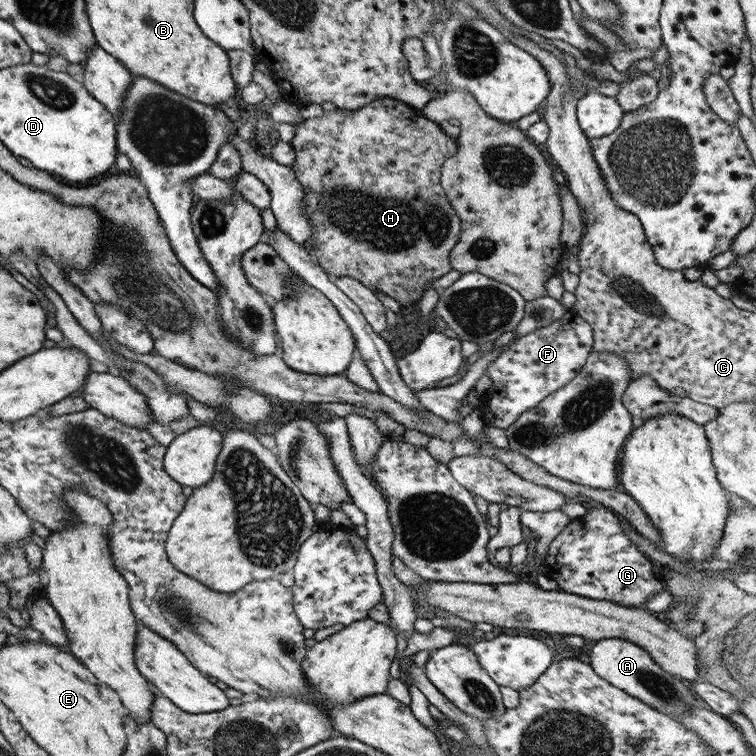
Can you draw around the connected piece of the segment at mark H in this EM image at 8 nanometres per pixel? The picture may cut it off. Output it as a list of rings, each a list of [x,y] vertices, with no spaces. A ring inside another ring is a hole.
[[[383,96],[354,110],[351,117],[343,117],[340,109],[336,108],[336,111],[323,111],[321,117],[302,119],[299,124],[294,125],[294,135],[290,145],[294,152],[294,160],[289,168],[295,173],[297,182],[302,188],[301,206],[312,228],[312,236],[308,242],[312,246],[311,254],[328,275],[332,278],[350,276],[369,288],[371,292],[376,288],[396,300],[399,305],[409,305],[417,302],[422,292],[431,288],[430,284],[434,280],[452,269],[448,258],[460,233],[460,220],[447,204],[448,200],[440,185],[440,168],[445,159],[455,154],[457,147],[455,139],[445,135],[438,123],[427,120],[418,109],[413,109],[402,101]]]

